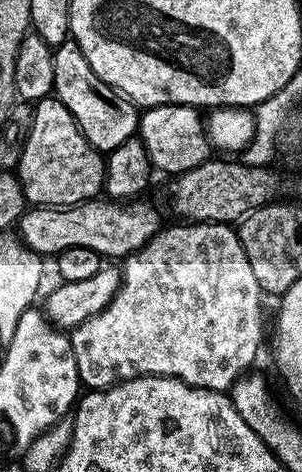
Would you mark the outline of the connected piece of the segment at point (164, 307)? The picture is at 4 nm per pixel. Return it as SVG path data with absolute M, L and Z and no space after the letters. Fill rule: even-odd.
M182 222L181 227L169 227L158 230L155 239L141 248L141 291L126 286L118 291L110 303L95 317L83 321L78 327L72 328L71 338L75 349L75 365L79 369L79 377L86 388L101 391L105 387L114 387L128 379L134 379L140 375L166 375L172 379L182 379L192 387L206 387L212 391L228 392L235 380L248 372L249 367L257 359L257 350L261 347L261 299L263 292L259 281L255 281L255 272L251 269L251 261L247 261L247 253L241 244L241 236L230 224L227 223L190 223ZM173 243L173 251L168 251L163 244Z

